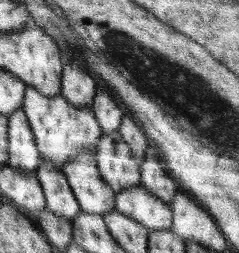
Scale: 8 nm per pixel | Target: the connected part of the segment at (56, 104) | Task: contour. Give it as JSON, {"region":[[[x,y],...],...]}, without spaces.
{"region":[[[26,85],[22,108],[34,133],[34,142],[42,161],[62,171],[79,154],[90,153],[95,158],[99,152],[99,138],[104,132],[91,108],[72,106],[62,92],[49,97],[30,85]]]}

